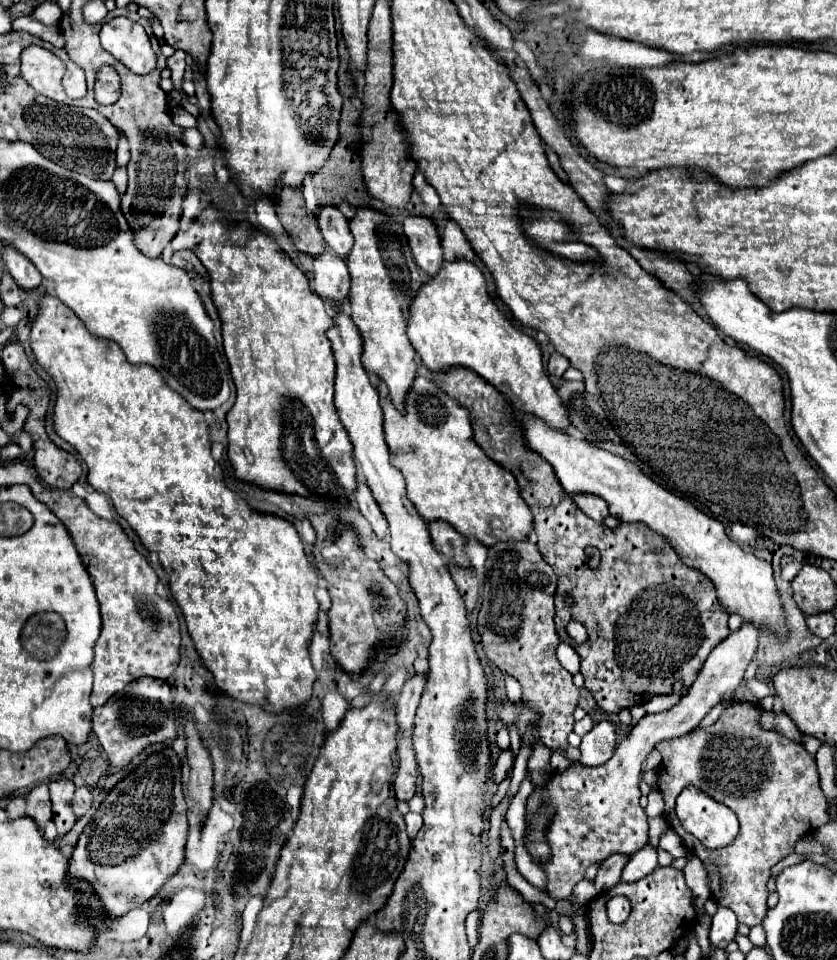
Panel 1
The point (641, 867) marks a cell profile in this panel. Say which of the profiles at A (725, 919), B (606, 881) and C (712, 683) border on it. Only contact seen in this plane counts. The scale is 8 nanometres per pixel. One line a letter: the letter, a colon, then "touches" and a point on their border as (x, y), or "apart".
A: apart
B: touches (623, 868)
C: touches (639, 849)

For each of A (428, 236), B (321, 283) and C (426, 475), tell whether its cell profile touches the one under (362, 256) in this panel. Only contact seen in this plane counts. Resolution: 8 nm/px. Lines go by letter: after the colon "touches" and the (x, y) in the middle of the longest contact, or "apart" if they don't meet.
A: touches (413, 257)
B: touches (350, 281)
C: touches (405, 398)

